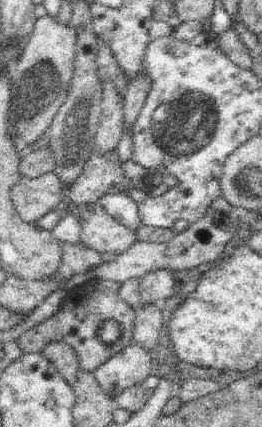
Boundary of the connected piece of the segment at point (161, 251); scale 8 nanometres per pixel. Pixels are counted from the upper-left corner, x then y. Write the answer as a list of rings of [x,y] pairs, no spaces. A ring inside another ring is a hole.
[[[221,195],[209,206],[209,209],[200,220],[192,223],[184,231],[177,233],[175,237],[172,240],[167,241],[167,243],[149,243],[137,240],[129,249],[127,249],[127,251],[124,251],[122,254],[118,254],[115,261],[98,265],[96,268],[89,270],[85,274],[74,275],[68,282],[66,282],[63,289],[71,290],[79,285],[100,280],[115,280],[122,284],[124,281],[131,278],[142,278],[148,273],[157,271],[157,269],[165,268],[175,273],[179,270],[191,269],[191,267],[205,265],[205,263],[209,263],[209,261],[215,261],[215,259],[217,259],[223,251],[225,251],[225,247],[227,247],[227,243],[229,243],[229,241],[236,243],[236,237],[238,236],[237,230],[239,229],[240,219],[242,218],[241,215],[239,215],[239,211],[243,211],[243,209],[235,209],[235,207],[233,207]]]

